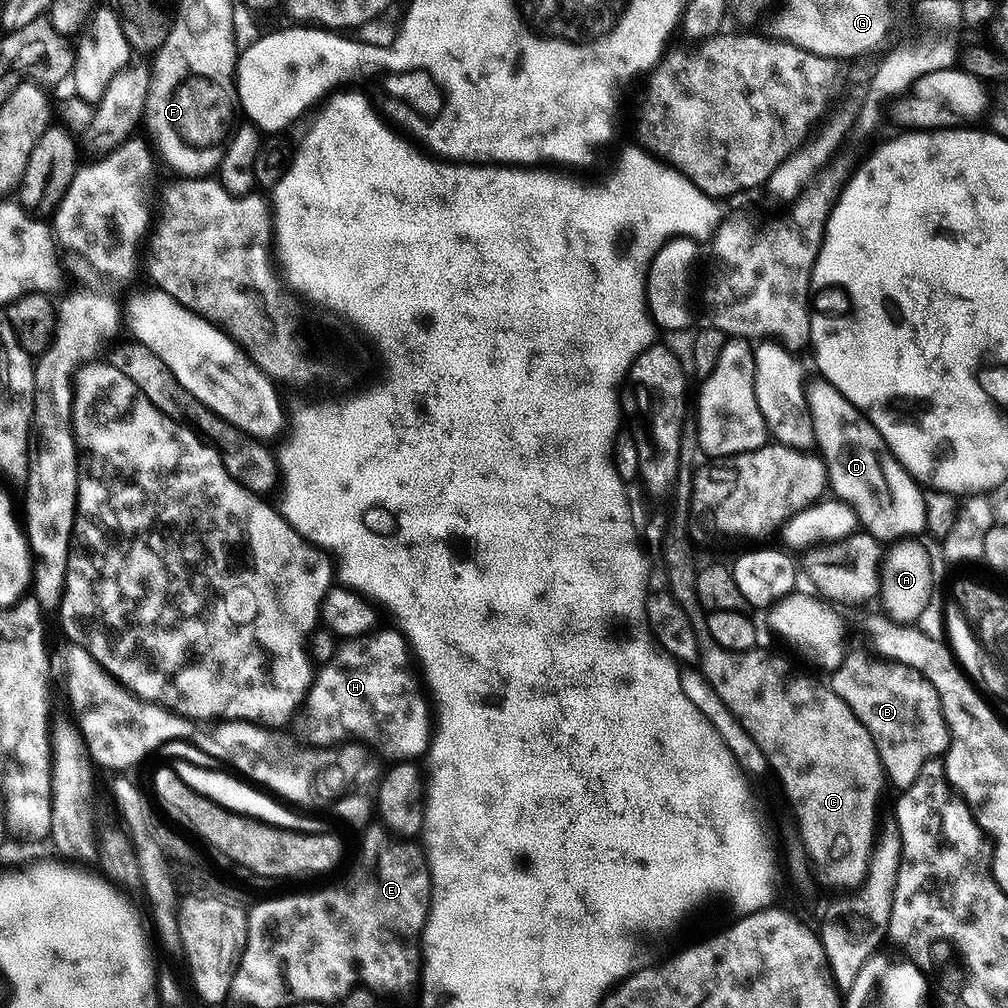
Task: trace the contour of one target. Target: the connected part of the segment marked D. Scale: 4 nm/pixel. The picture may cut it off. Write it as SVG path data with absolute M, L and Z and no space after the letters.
M809 379L806 384L808 409L814 422L815 447L828 471L831 495L844 504L849 504L854 510L859 527L878 541L894 542L899 538L919 537L919 532L923 533L927 529L925 493L921 485L898 462L896 455L886 446L882 434L878 434L876 427L868 421L868 417L852 405L829 380L815 379Z

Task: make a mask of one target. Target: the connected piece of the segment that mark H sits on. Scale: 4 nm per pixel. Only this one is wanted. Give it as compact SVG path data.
M399 630L380 631L345 639L333 657L319 665L302 705L302 716L304 712L308 719L306 740L309 745L320 750L327 744L340 746L345 742L359 742L371 749L377 757L385 756L388 762L416 762L419 756L421 759L427 753L430 743L430 704L414 675L407 640Z

